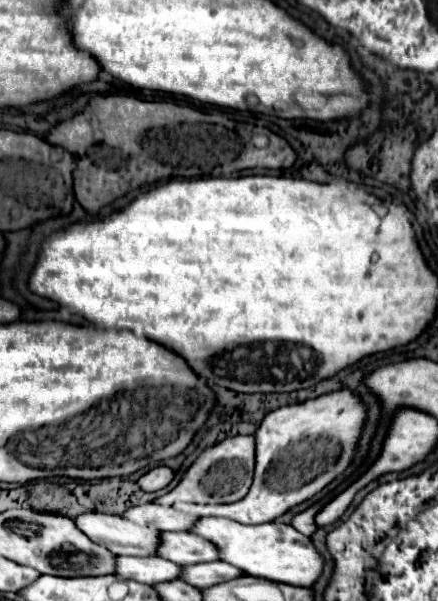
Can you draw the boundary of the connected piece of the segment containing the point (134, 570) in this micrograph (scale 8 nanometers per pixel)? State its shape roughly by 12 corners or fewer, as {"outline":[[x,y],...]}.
{"outline":[[119,557],[117,575],[139,583],[179,579],[183,565],[161,557]]}

